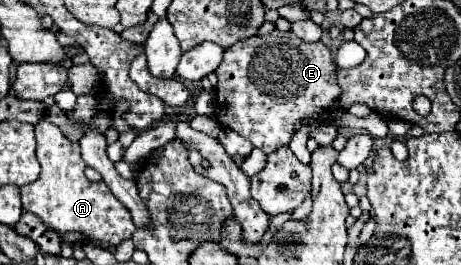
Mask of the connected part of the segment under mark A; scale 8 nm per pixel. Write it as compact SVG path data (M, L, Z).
M41 118L39 126L35 126L35 136L41 176L33 184L21 188L23 210L39 216L41 222L49 230L61 234L65 242L99 240L117 246L119 242L127 240L135 230L131 212L111 194L105 182L89 182L85 178L83 168L86 164L79 143L65 138L65 134L45 118Z

